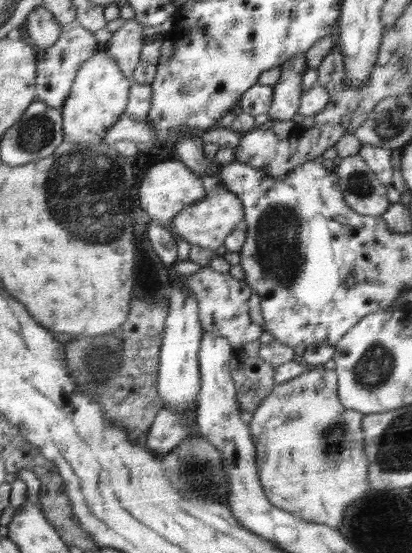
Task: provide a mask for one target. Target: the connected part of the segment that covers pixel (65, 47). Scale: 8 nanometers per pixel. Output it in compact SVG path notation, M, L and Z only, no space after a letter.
M80 26L63 33L58 41L44 51L36 53L36 97L46 105L55 108L62 108L68 93L71 90L71 84L78 73L78 68L86 62L94 50L98 50L101 43L96 41L92 31Z

